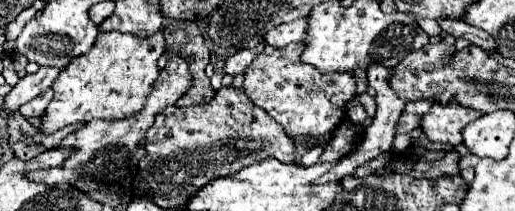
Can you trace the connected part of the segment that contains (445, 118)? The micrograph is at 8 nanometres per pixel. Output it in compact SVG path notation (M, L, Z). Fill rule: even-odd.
M456 100L448 104L436 102L422 118L422 128L432 142L442 142L450 146L462 144L462 128L472 120L480 118L482 112L462 106Z

